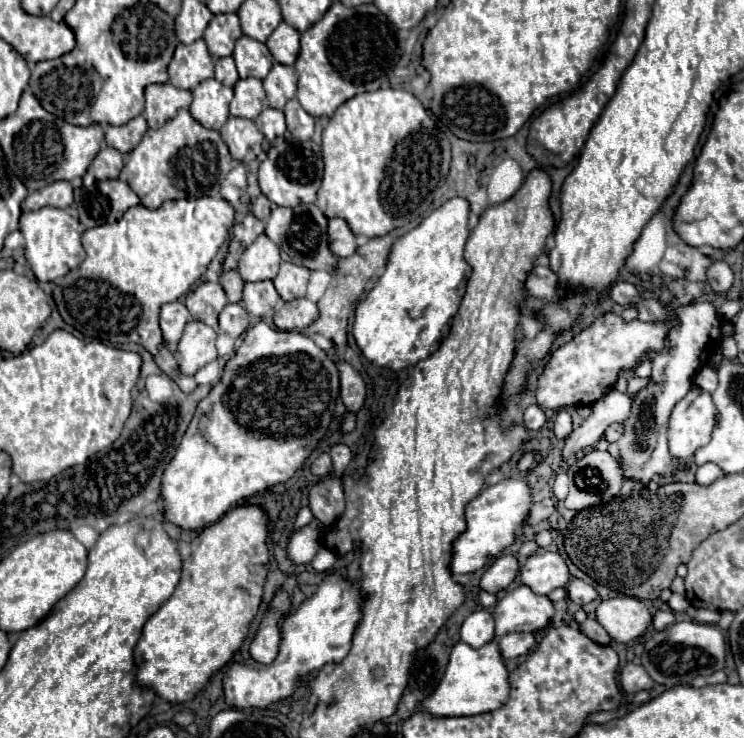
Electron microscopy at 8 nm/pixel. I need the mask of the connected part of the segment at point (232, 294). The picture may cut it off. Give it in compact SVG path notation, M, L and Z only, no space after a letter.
M236 270L224 272L220 276L220 284L228 296L228 302L240 302L242 300L242 290L244 290L244 280Z

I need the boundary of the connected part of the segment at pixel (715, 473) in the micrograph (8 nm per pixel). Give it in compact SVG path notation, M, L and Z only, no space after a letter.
M706 462L706 464L702 464L702 466L696 468L696 484L702 484L702 486L712 484L714 480L718 480L722 476L724 476L724 472L714 462Z

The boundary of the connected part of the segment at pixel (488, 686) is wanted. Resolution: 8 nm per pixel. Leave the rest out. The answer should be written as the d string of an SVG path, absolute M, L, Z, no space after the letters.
M492 640L476 650L476 648L466 646L464 642L458 642L450 652L450 660L442 676L442 682L438 682L430 698L422 700L422 710L436 718L484 714L484 712L500 708L508 700L508 692L510 692L508 670L498 652L498 644Z

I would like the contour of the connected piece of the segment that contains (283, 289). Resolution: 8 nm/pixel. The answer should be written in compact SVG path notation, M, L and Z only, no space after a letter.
M282 262L280 272L274 278L274 286L276 286L280 298L284 302L290 302L290 300L306 296L308 278L310 278L310 270L306 270L304 266Z

